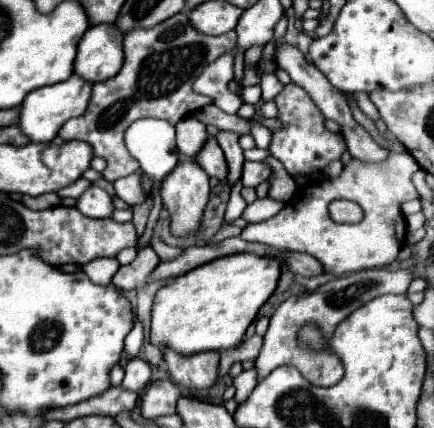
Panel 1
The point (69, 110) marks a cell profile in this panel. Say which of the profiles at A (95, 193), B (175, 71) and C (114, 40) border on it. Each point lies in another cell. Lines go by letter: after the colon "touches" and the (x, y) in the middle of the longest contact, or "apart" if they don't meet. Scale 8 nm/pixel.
A: apart
B: touches (77, 116)
C: touches (83, 78)

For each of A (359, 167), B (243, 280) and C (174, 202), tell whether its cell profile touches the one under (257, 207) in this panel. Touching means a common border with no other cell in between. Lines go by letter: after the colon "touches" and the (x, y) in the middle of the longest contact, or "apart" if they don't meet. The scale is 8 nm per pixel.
A: touches (269, 217)
B: apart
C: apart

